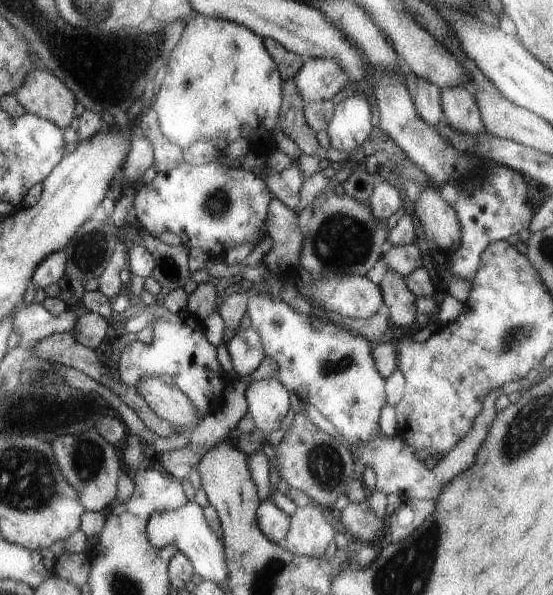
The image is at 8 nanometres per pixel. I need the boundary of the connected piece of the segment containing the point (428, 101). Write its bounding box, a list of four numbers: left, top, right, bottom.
[412,77,442,128]

